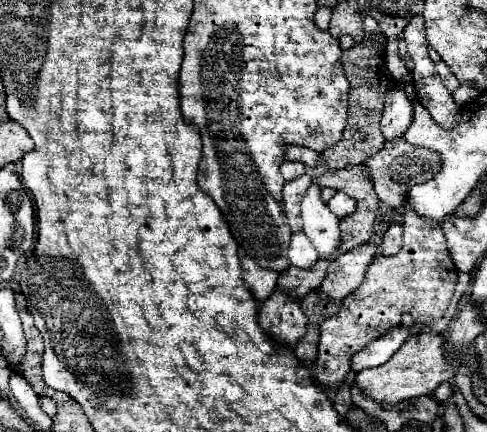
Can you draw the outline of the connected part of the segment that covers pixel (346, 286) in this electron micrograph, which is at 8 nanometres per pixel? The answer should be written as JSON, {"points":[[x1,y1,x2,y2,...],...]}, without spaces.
{"points":[[362,244,340,254,336,260,328,264,328,272,324,276,322,286,318,288,318,294,322,298,344,300,344,296,348,296,362,284,364,272,372,262,374,254,376,254,374,244]]}

